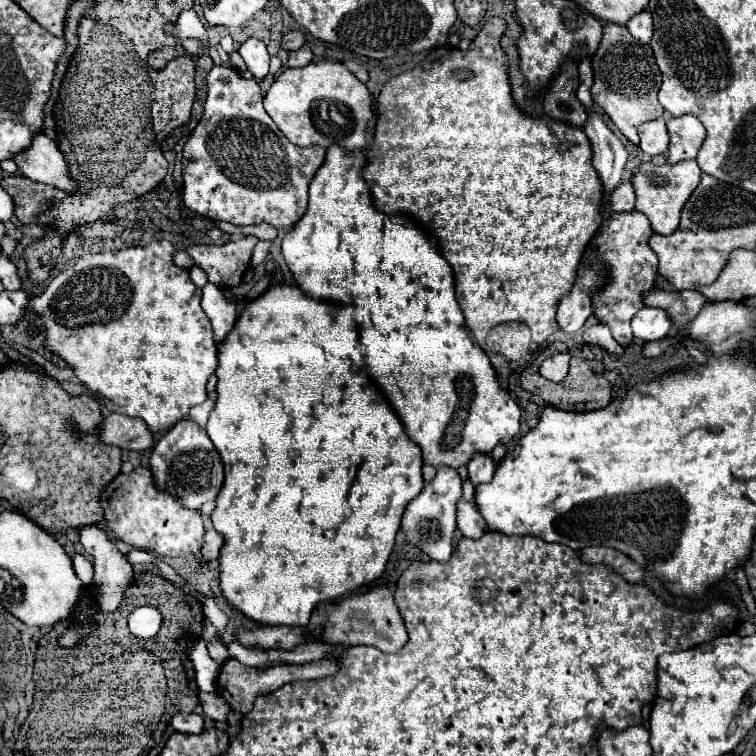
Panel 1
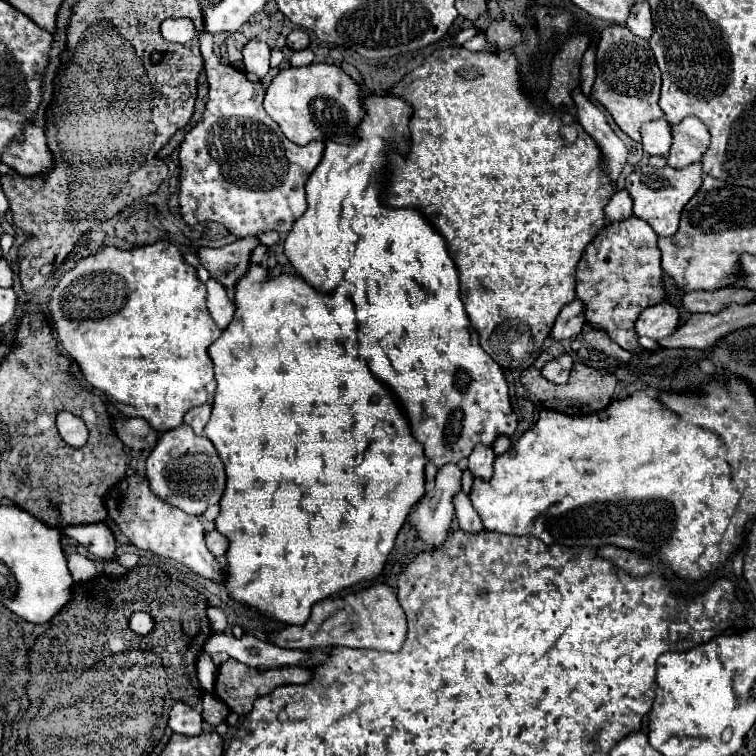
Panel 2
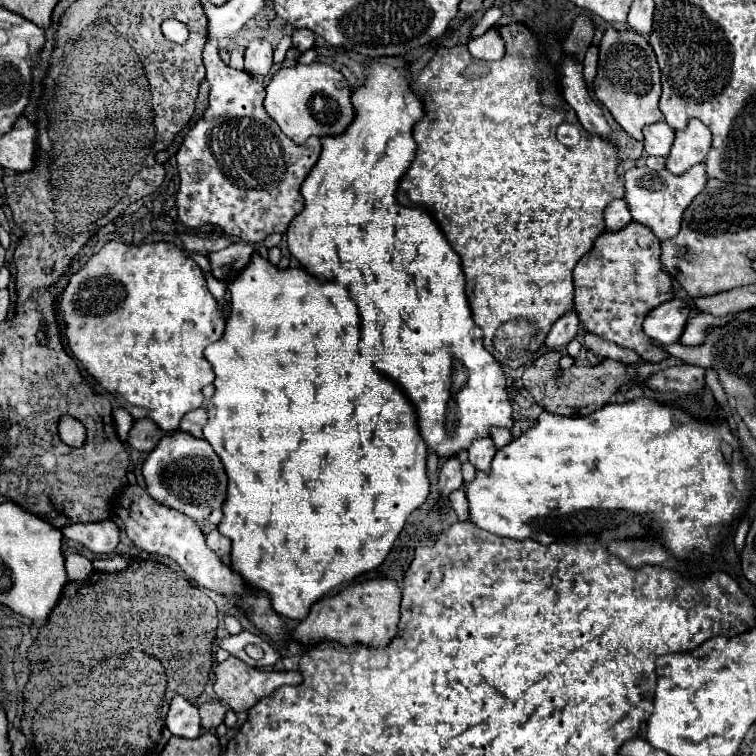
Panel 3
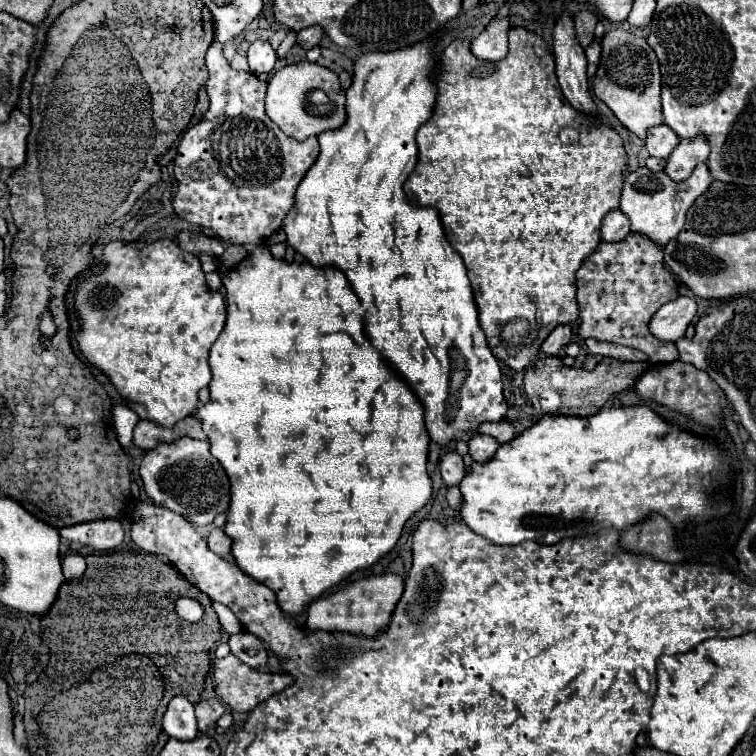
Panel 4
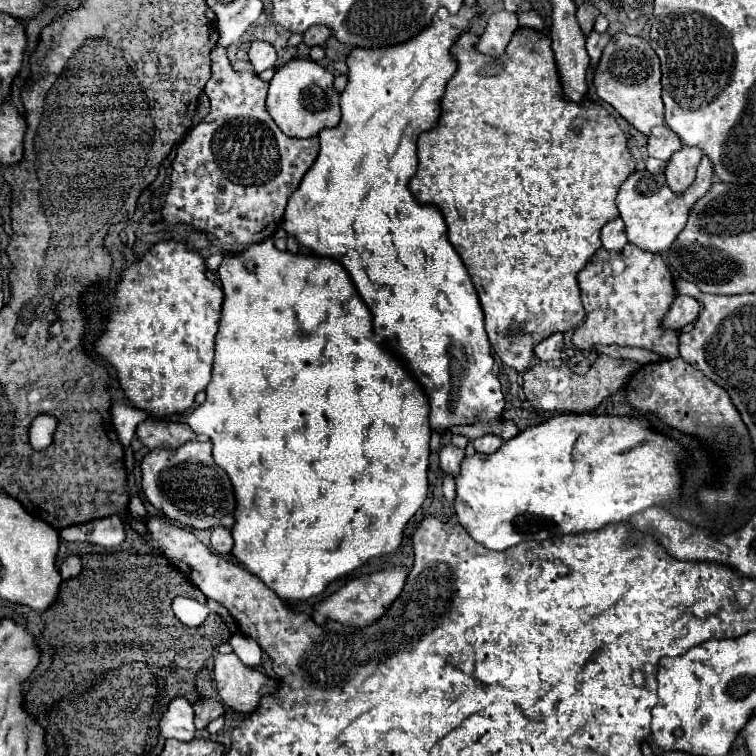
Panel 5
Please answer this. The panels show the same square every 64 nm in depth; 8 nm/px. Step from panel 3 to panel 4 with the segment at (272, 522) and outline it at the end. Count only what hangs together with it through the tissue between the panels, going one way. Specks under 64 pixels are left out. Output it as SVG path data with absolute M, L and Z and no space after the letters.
M264 244L256 248L248 260L236 268L236 272L222 276L222 284L226 288L228 320L222 334L210 348L210 400L196 410L196 416L204 420L202 428L208 436L210 450L220 460L230 478L230 508L222 530L232 538L232 556L236 560L236 566L242 568L242 572L250 578L276 592L276 602L280 604L282 612L298 616L304 612L304 606L308 602L316 600L328 588L346 580L352 572L370 568L396 546L406 520L432 496L432 482L427 472L432 440L424 428L424 410L412 396L412 390L404 384L404 380L400 380L400 376L392 372L392 368L388 368L384 360L380 360L372 344L376 336L364 334L364 316L360 312L360 302L350 290L350 284L344 280L344 274L340 274L336 268L318 270L310 264L288 264L284 260L272 258L268 246Z

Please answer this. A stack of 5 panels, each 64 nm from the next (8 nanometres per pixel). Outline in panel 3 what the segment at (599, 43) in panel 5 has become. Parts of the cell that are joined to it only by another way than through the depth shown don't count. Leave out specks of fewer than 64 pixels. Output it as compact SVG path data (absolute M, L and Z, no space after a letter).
M590 46L586 52L586 58L584 58L584 64L582 64L584 66L584 80L588 86L592 86L592 82L594 82L596 64L598 64L598 48Z

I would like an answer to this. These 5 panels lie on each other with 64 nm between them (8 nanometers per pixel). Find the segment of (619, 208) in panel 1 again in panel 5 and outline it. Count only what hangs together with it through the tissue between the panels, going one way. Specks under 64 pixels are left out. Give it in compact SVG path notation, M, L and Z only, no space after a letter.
M620 216L614 218L614 220L610 220L610 222L602 228L600 240L602 240L602 246L608 248L608 250L620 250L620 248L624 246L624 242L628 242L626 230L624 230L624 222L622 222Z

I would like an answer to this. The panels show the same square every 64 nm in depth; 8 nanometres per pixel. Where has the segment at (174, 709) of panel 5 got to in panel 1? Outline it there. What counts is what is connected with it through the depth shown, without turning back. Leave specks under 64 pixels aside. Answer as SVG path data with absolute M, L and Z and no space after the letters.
M176 714L172 718L172 726L176 732L198 734L200 730L204 730L204 718L200 714Z

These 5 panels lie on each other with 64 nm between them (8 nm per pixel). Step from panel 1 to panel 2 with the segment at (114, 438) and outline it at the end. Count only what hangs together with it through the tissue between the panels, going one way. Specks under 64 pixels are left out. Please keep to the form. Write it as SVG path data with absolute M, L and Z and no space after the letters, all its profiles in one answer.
M142 418L114 420L112 430L118 436L118 440L130 450L146 450L146 452L150 452L156 446L156 440L158 440L158 434Z

